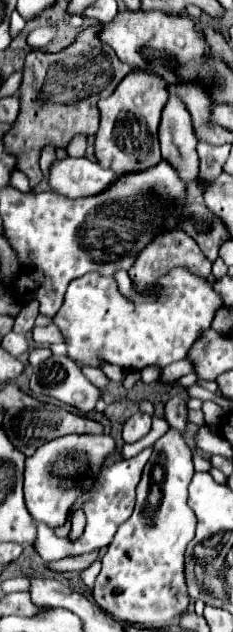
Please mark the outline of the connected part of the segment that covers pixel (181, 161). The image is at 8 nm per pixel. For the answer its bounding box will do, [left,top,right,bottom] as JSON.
[159,96,197,184]

